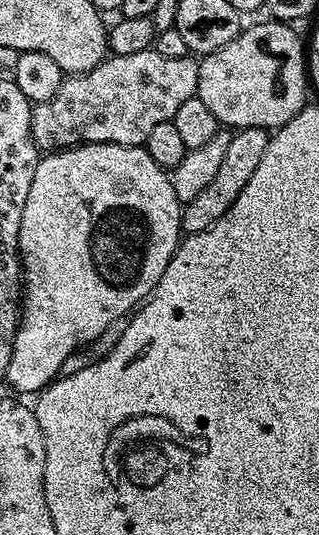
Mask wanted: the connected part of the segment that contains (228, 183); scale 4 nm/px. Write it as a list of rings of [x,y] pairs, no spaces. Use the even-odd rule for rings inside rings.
[[[256,127],[240,129],[234,133],[232,143],[228,143],[228,151],[224,154],[224,160],[220,162],[220,167],[217,169],[215,177],[208,183],[208,187],[204,187],[204,191],[200,191],[200,195],[196,195],[196,199],[183,204],[183,234],[208,231],[208,227],[212,227],[212,223],[216,223],[229,211],[232,203],[236,203],[236,199],[240,196],[240,191],[244,191],[248,179],[252,179],[256,167],[260,167],[260,159],[264,159],[264,151],[268,151],[270,139],[271,134],[267,130]]]

